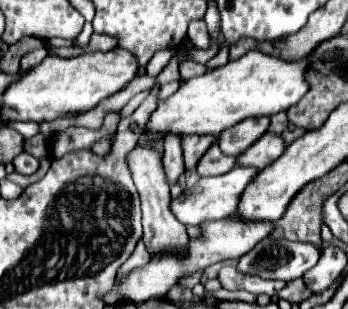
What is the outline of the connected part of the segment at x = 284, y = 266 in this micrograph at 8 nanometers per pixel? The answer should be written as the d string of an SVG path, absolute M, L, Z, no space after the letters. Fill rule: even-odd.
M261 240L251 252L239 258L237 268L245 274L275 278L275 280L295 280L301 278L309 268L313 268L321 258L321 248L315 244L291 242L291 240Z

